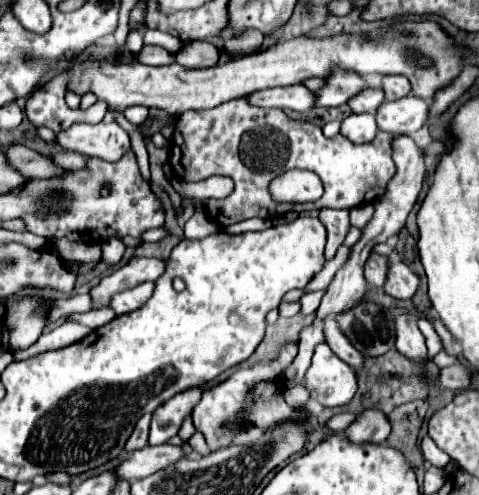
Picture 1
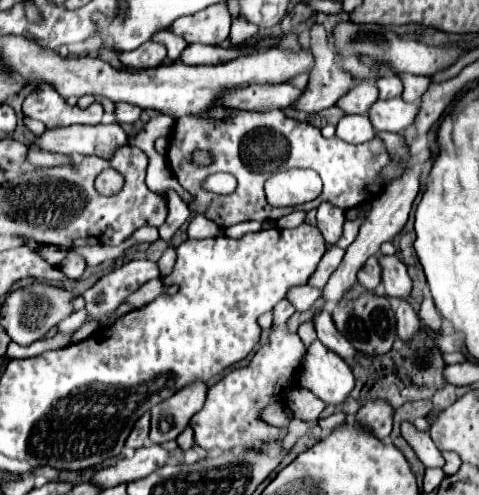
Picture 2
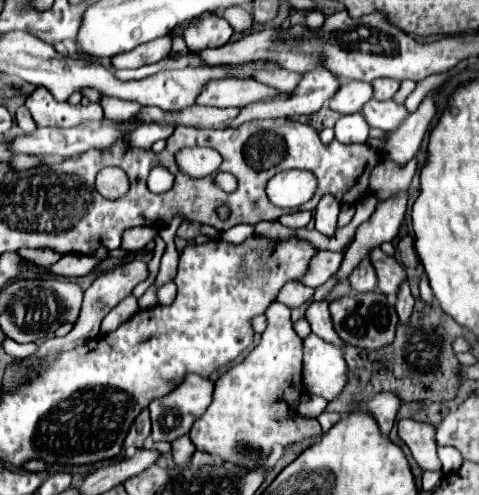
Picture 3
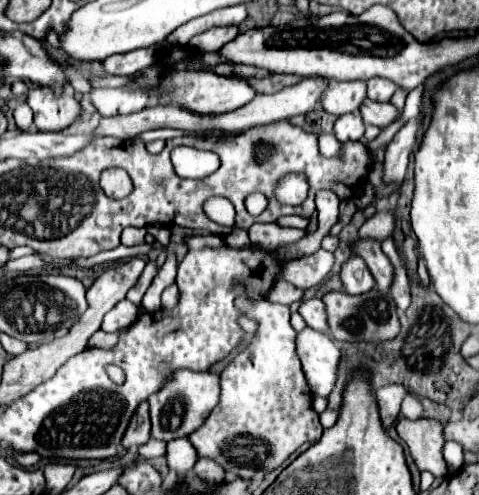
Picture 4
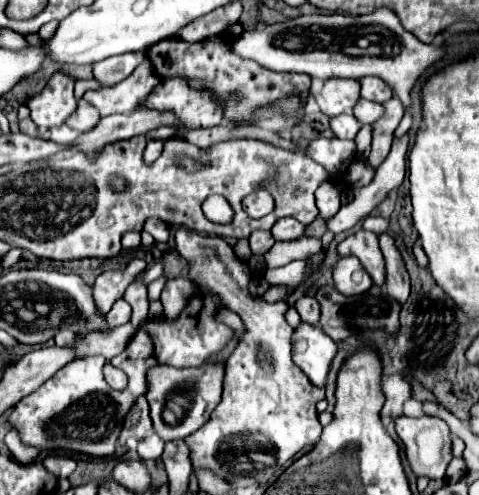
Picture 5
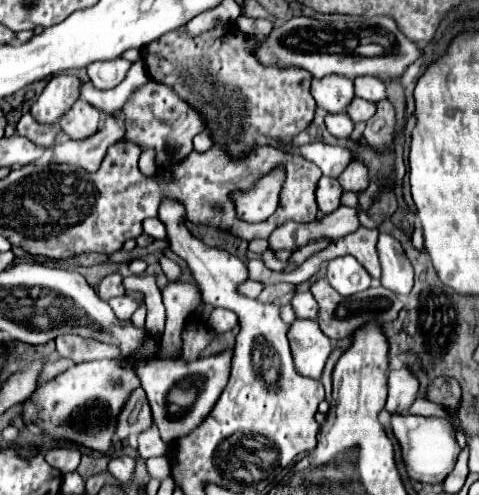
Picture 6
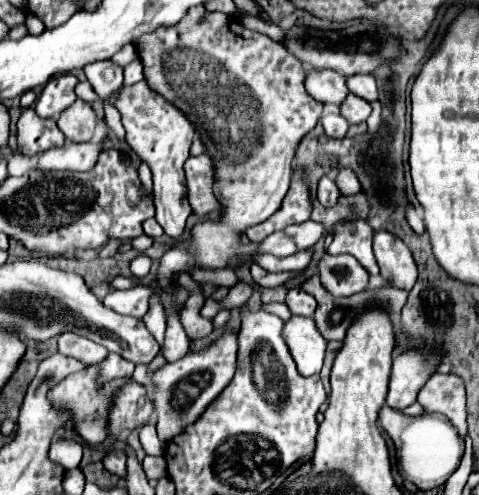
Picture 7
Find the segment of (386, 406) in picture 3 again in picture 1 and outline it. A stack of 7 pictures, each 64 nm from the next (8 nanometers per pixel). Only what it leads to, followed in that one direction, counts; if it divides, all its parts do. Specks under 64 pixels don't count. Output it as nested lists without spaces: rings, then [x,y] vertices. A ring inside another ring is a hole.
[[[364,410],[356,416],[356,420],[346,430],[346,436],[352,442],[374,442],[382,444],[390,434],[390,420],[380,410]]]

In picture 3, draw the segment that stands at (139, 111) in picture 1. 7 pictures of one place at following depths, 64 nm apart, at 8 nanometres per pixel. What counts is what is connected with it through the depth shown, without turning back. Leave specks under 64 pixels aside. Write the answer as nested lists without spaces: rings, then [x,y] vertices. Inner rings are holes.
[[[100,96],[100,106],[104,110],[104,116],[116,122],[126,122],[130,118],[134,118],[138,114],[138,110],[142,108],[136,102],[128,102],[128,100],[120,100],[114,96]]]

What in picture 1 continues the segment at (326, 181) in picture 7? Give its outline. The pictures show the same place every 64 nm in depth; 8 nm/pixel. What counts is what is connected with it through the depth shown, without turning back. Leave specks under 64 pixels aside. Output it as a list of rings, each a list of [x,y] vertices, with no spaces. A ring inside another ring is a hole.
[[[322,208],[318,214],[320,222],[324,224],[326,232],[328,232],[328,242],[326,242],[326,258],[330,260],[338,246],[344,242],[344,236],[350,228],[348,222],[348,210],[332,210],[332,208]]]

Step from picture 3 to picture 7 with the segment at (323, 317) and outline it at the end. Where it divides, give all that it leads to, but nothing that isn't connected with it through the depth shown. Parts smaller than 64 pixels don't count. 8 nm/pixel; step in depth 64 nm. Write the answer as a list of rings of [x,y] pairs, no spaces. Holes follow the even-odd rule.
[[[290,288],[288,294],[286,294],[286,304],[290,308],[292,314],[296,316],[314,316],[314,310],[316,310],[316,300],[314,296],[306,294],[304,290],[300,288]]]

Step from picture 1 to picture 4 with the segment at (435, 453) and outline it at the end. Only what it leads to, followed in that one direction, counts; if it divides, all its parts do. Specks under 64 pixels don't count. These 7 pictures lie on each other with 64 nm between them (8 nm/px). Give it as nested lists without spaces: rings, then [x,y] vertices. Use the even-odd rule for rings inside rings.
[[[400,418],[396,422],[398,436],[408,444],[410,456],[420,472],[428,470],[430,474],[446,476],[446,460],[442,456],[444,440],[444,424],[432,418],[408,420]]]

